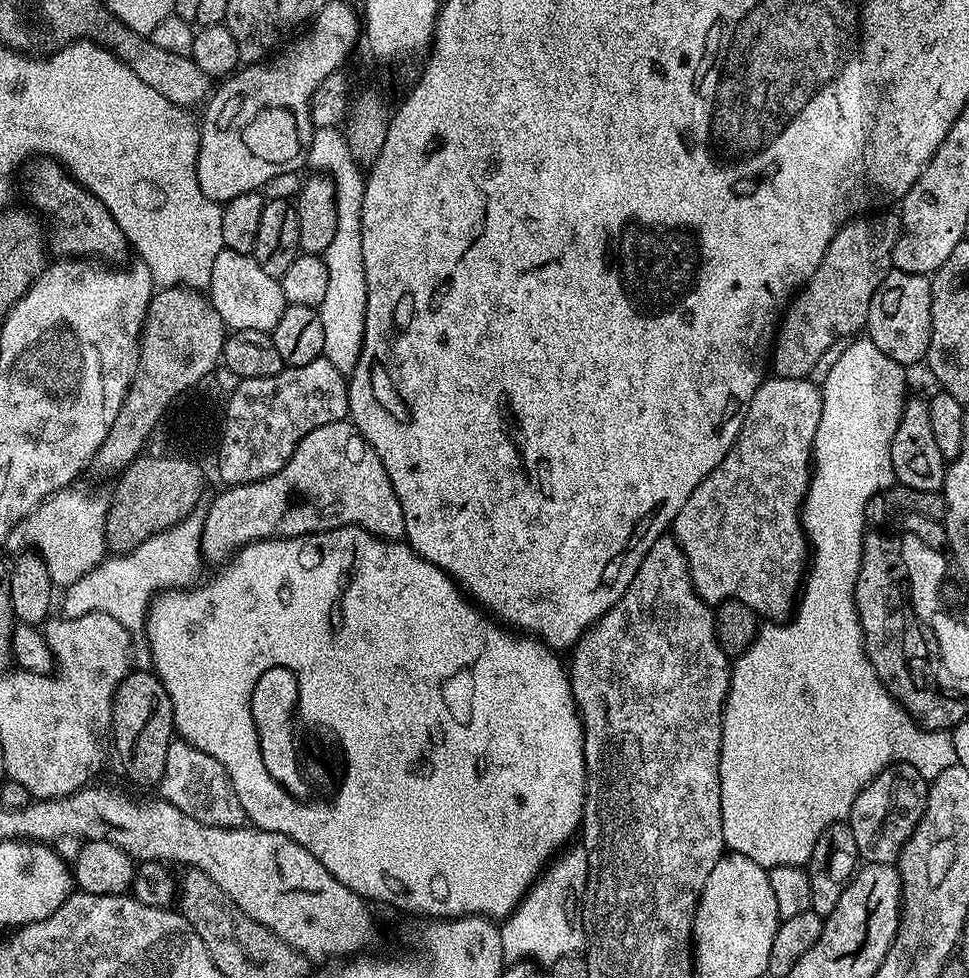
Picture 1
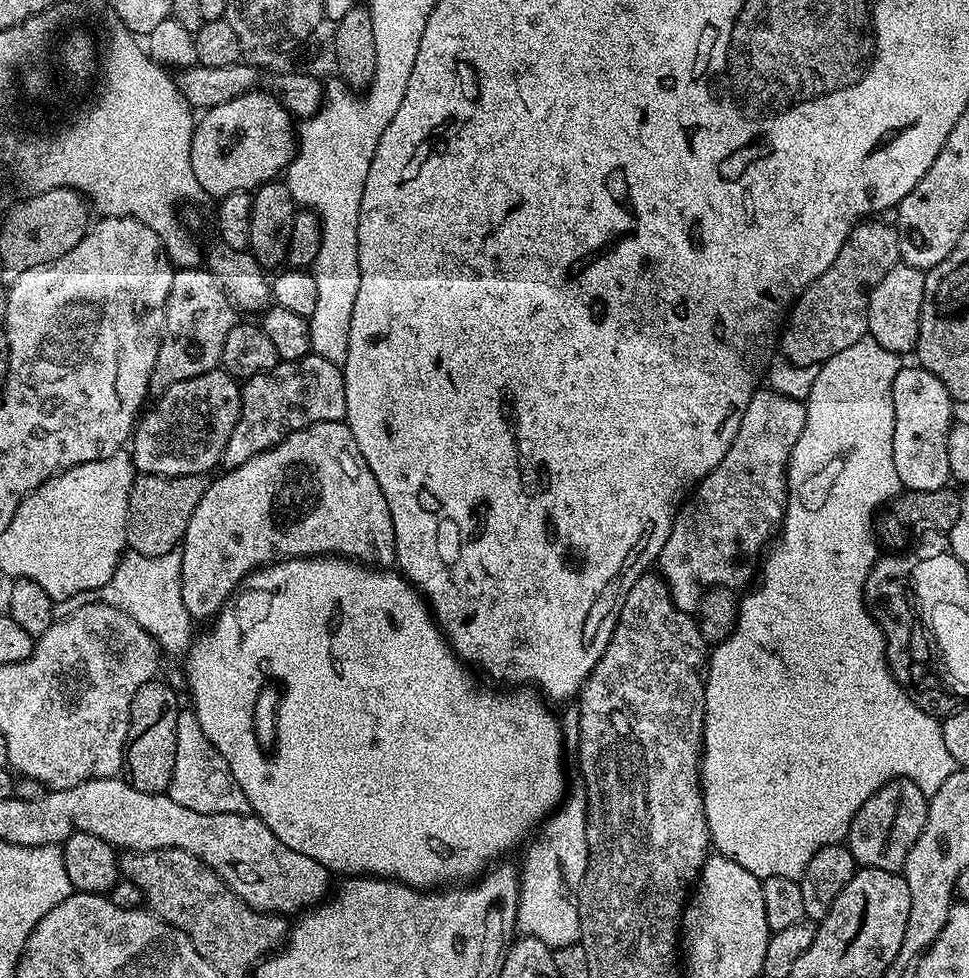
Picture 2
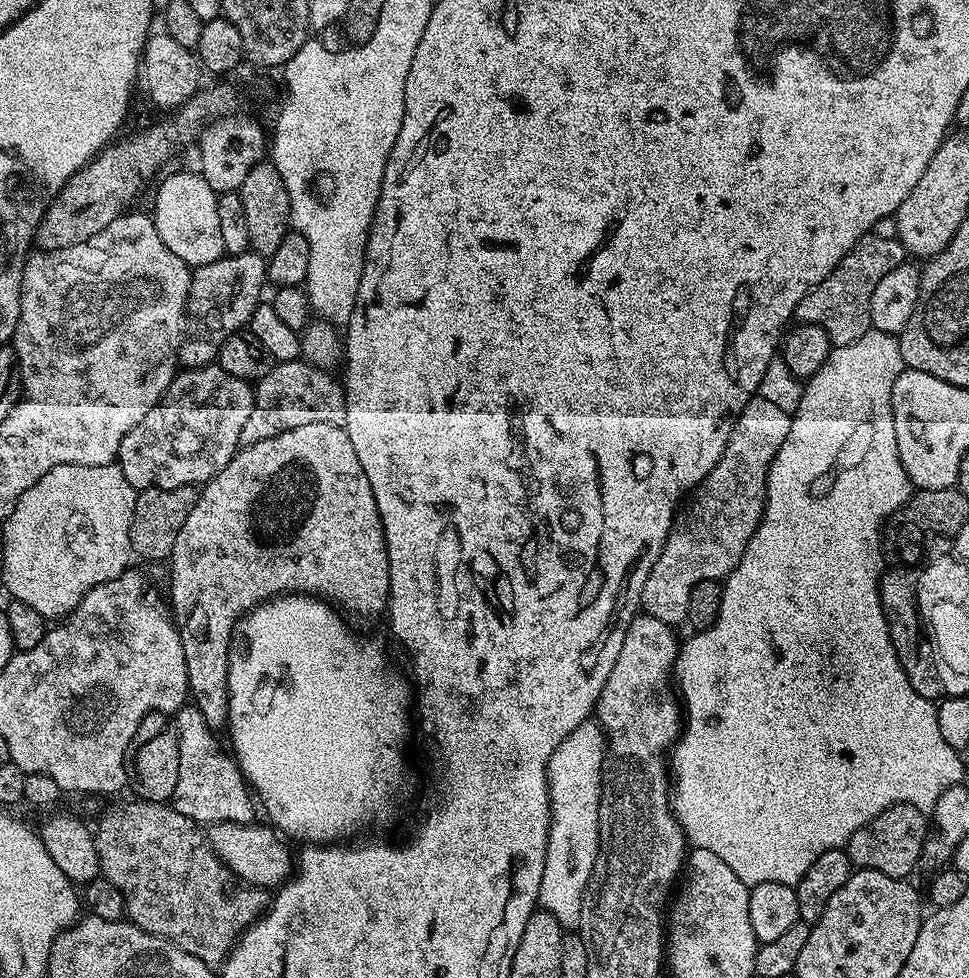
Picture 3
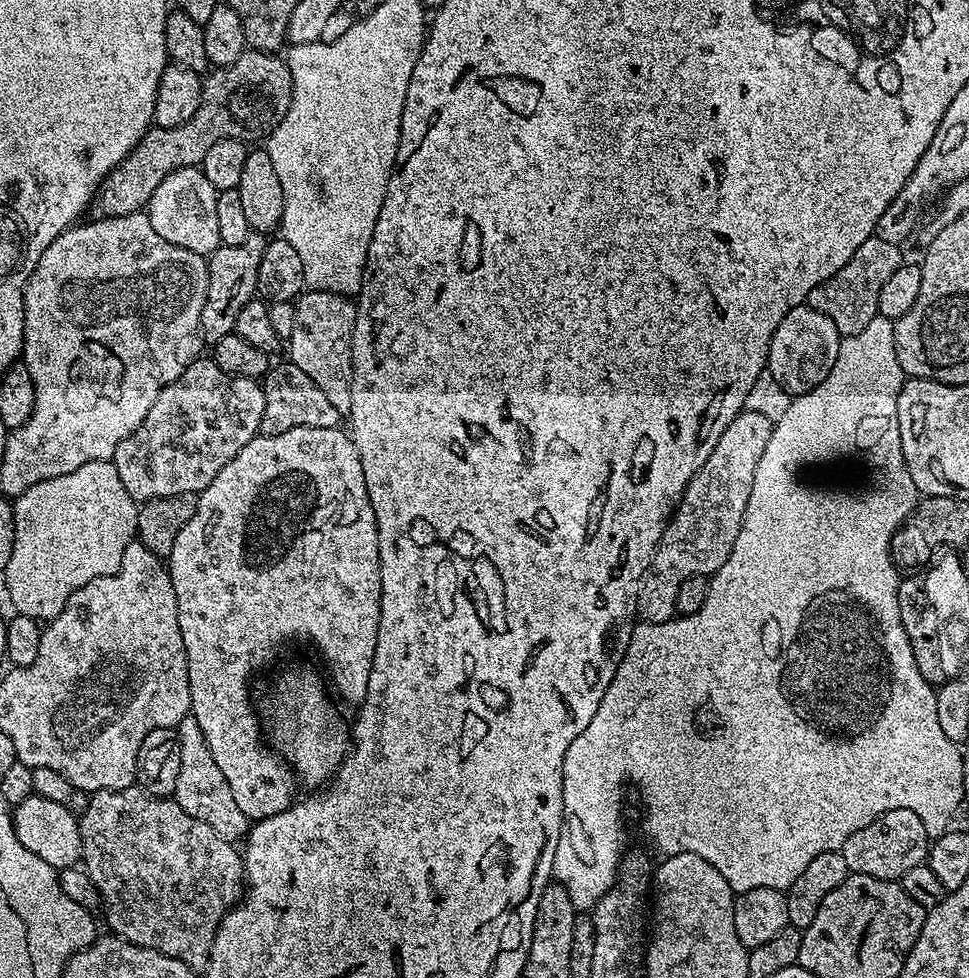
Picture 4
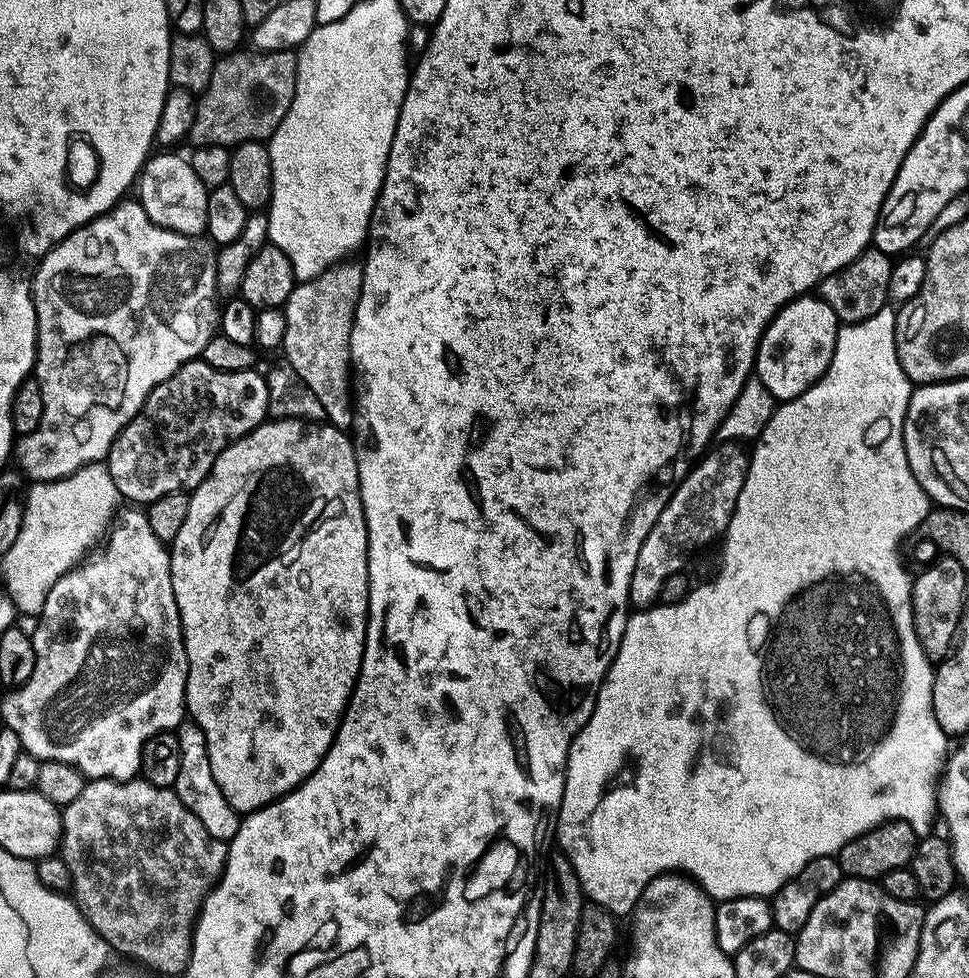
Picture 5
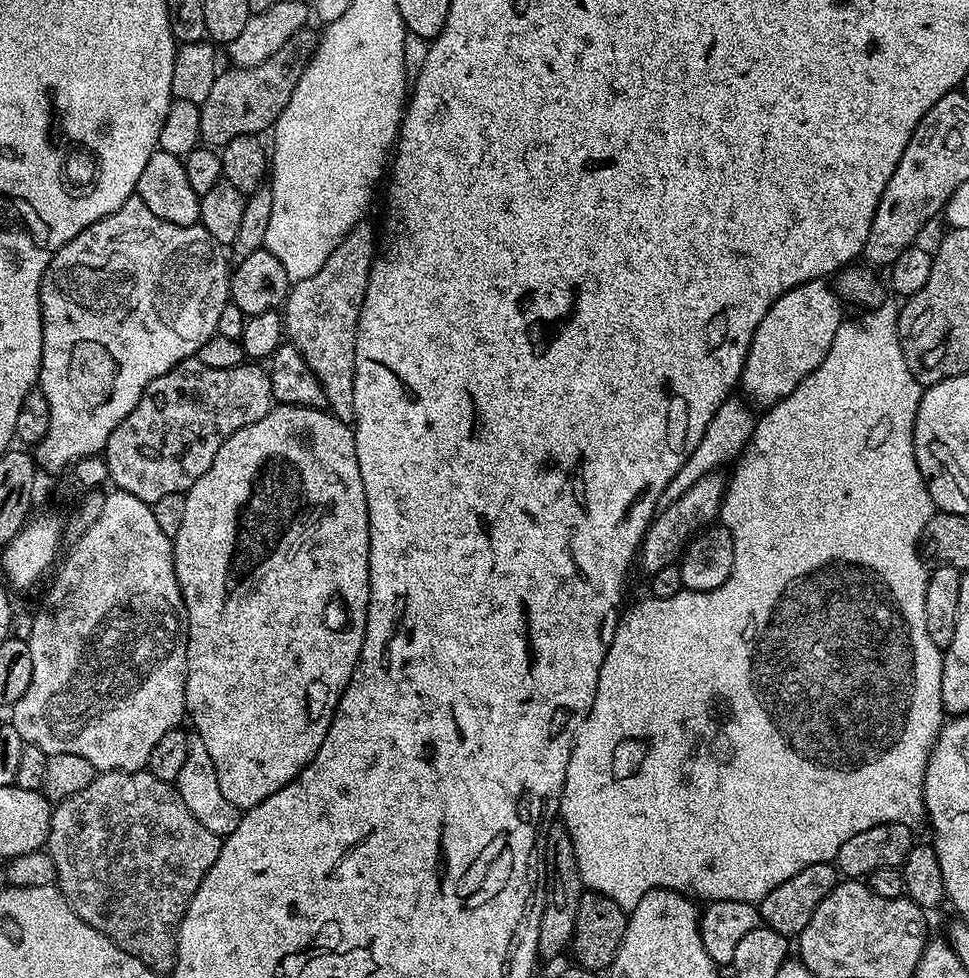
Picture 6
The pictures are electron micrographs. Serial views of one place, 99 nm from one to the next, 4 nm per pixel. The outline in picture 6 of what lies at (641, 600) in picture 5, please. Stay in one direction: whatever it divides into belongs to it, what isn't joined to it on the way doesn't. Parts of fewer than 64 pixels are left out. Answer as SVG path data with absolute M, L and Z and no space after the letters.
M717 470L698 478L682 498L671 501L653 519L648 527L648 533L644 535L644 542L638 549L638 564L645 568L648 574L662 570L662 566L676 564L682 555L682 549L693 536L704 531L719 517L720 507L724 501L726 476L723 471Z

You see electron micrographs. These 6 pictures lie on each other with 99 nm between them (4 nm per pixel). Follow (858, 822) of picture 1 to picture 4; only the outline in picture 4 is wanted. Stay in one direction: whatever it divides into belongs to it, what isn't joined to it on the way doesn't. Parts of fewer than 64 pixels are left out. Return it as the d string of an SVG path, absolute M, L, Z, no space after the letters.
M886 810L886 814L874 818L870 826L862 826L862 830L850 834L839 851L842 858L846 858L849 873L898 882L906 870L927 861L929 847L926 826L922 826L922 818L918 818L914 810Z

